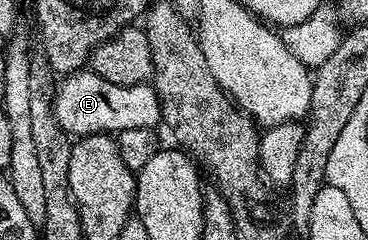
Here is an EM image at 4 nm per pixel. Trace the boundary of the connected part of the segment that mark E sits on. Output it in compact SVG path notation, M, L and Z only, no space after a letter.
M82 68L74 74L64 75L56 83L53 92L53 111L59 124L70 136L87 134L111 134L127 128L153 128L161 122L161 105L159 96L152 85L111 84L111 80L103 80L92 68Z

